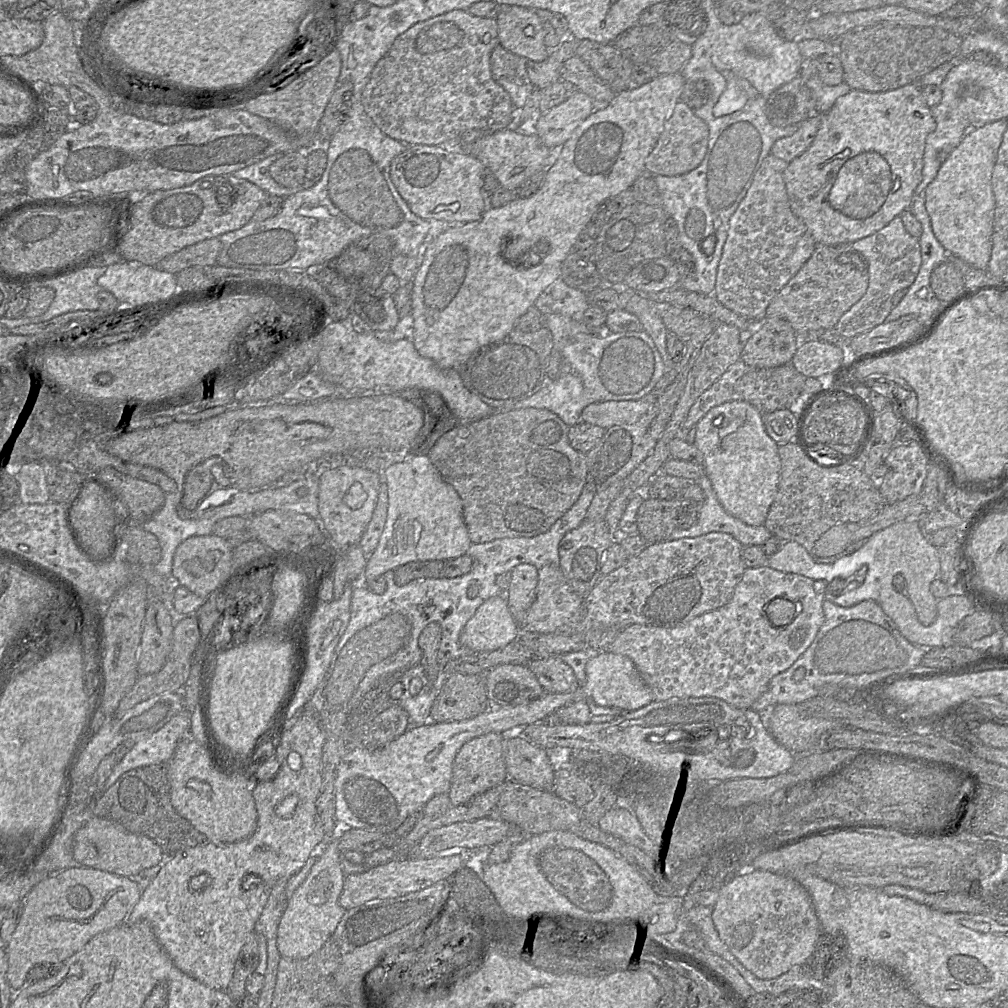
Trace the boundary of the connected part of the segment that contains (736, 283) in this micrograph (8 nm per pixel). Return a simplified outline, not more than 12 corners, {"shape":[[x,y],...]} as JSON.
{"shape":[[769,153],[729,221],[713,295],[750,322],[817,246]]}

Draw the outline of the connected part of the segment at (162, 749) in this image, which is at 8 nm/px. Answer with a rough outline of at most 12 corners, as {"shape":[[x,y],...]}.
{"shape":[[183,709],[151,736],[135,743],[104,783],[122,774],[169,762],[188,735],[191,712]]}

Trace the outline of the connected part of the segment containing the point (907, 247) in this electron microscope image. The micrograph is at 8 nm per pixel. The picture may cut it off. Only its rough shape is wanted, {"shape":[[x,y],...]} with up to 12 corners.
{"shape":[[900,216],[850,244],[867,262],[866,293],[835,330],[852,339],[885,322],[913,284],[919,239]]}

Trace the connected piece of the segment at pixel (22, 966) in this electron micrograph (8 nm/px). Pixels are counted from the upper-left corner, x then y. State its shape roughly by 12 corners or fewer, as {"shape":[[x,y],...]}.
{"shape":[[93,867],[50,874],[6,946],[9,986],[124,923],[138,883]]}

